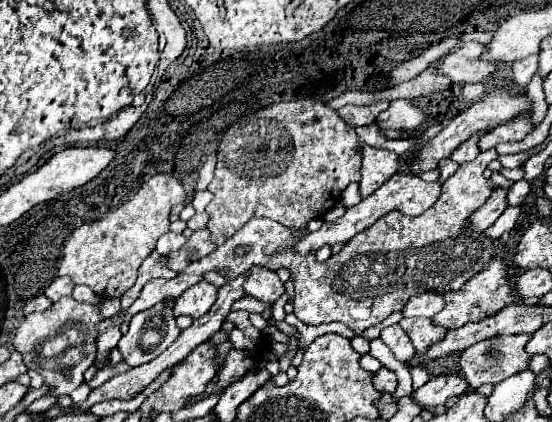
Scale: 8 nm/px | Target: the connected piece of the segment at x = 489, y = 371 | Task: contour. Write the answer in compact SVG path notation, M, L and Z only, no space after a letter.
M505 335L505 337L491 337L485 341L479 341L471 345L469 349L459 353L459 365L461 373L465 375L467 383L477 389L483 383L501 383L503 379L527 369L529 353L525 351L525 343L531 339L531 335Z

